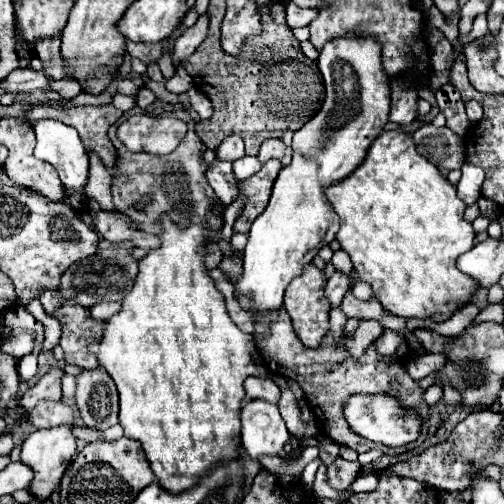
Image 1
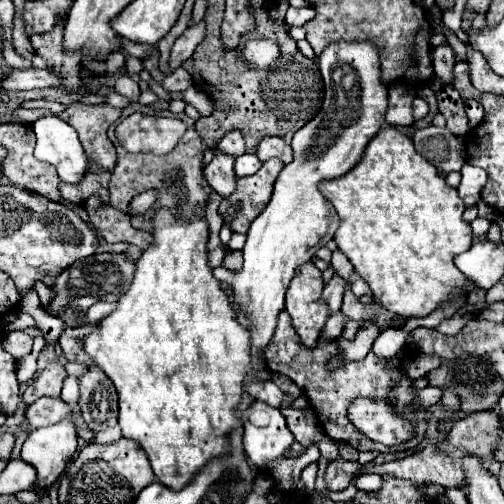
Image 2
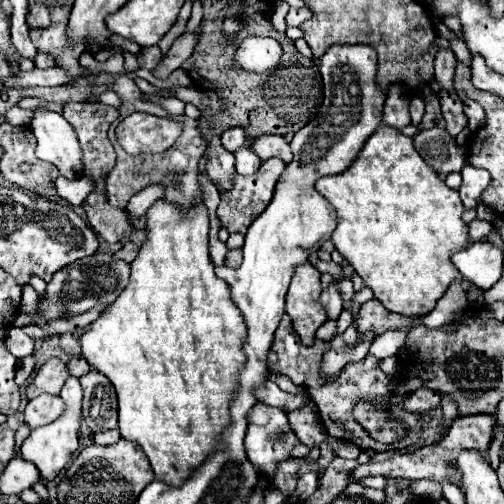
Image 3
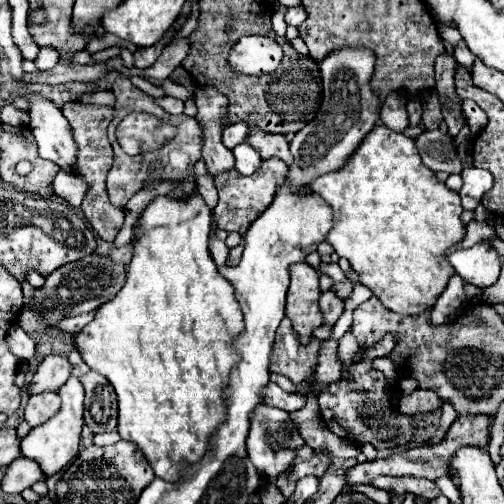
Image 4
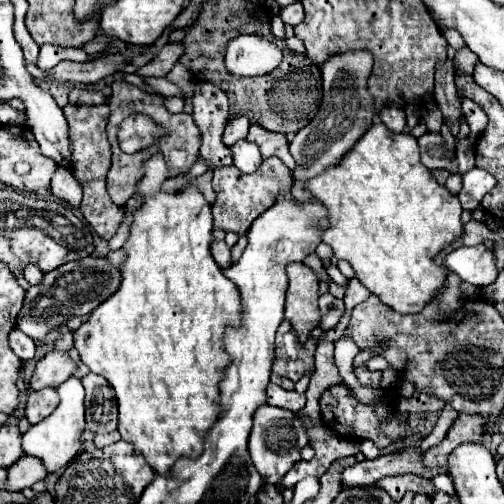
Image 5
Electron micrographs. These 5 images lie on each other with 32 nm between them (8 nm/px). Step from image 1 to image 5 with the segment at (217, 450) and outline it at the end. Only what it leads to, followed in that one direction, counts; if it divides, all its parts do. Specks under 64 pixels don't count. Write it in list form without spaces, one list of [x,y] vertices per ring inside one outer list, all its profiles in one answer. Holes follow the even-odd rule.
[[[154,154],[152,158],[148,158],[144,162],[144,176],[140,178],[140,182],[136,182],[136,192],[134,196],[142,198],[142,204],[136,206],[136,210],[132,212],[132,224],[130,224],[130,236],[126,238],[124,246],[120,248],[126,254],[124,264],[120,266],[120,288],[108,298],[104,300],[96,310],[90,312],[88,322],[84,322],[78,330],[74,330],[74,348],[80,354],[80,360],[96,374],[104,376],[110,386],[116,392],[118,398],[118,430],[122,434],[122,440],[130,442],[146,460],[148,464],[160,474],[160,472],[168,472],[172,468],[172,464],[180,458],[180,456],[198,456],[204,448],[204,434],[208,432],[208,428],[216,422],[216,416],[220,412],[220,404],[218,404],[218,380],[222,370],[228,366],[228,356],[222,350],[222,334],[224,334],[224,326],[226,324],[234,324],[240,322],[240,292],[238,288],[232,284],[232,280],[228,280],[222,272],[222,268],[214,262],[212,254],[210,254],[210,244],[212,244],[212,208],[206,202],[204,194],[198,188],[198,182],[190,182],[186,188],[176,190],[176,192],[166,192],[162,190],[162,184],[170,178],[168,166],[164,156]]]

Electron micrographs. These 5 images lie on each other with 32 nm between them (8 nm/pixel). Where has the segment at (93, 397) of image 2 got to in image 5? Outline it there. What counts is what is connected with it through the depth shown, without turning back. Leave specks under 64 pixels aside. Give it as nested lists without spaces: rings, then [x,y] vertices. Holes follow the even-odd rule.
[[[88,374],[82,378],[86,388],[86,426],[96,434],[108,434],[116,430],[118,406],[114,388],[100,374]]]

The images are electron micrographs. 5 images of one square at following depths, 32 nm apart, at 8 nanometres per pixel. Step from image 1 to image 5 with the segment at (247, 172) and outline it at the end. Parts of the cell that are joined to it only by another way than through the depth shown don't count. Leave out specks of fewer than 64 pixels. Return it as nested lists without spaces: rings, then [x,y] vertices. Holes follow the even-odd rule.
[[[238,140],[236,144],[230,146],[230,152],[232,152],[232,160],[234,160],[234,166],[244,172],[244,174],[250,174],[254,170],[258,170],[258,166],[262,164],[262,156],[260,156],[260,148],[256,142],[250,142],[250,140]]]

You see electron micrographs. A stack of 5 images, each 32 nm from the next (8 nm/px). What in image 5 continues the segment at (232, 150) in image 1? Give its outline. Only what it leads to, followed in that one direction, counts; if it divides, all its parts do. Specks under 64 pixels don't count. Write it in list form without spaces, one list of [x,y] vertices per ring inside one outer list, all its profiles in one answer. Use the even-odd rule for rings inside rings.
[[[238,114],[238,116],[230,118],[228,124],[226,124],[226,130],[224,130],[224,138],[222,138],[224,144],[226,144],[226,146],[232,146],[236,140],[246,138],[248,128],[250,128],[250,120],[248,120],[248,116]]]

